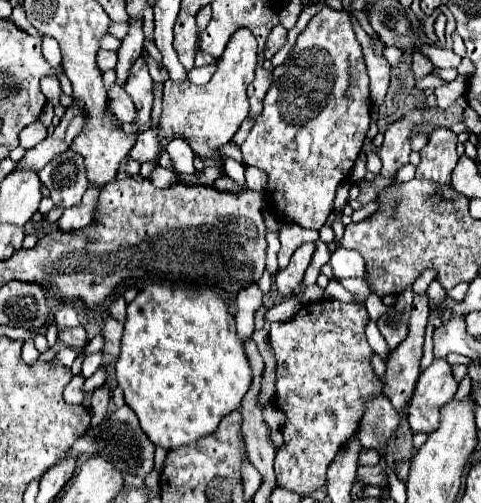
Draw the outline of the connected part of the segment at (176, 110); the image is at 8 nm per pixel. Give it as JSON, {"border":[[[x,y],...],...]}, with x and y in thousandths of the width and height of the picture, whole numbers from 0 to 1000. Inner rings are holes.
{"border":[[[495,58],[482,66],[462,113],[453,117],[453,137],[428,169],[412,173],[395,169],[391,161],[345,161],[337,193],[333,272],[378,268],[407,308],[441,312],[457,288],[482,280],[486,264],[516,233],[511,177],[528,157],[532,125],[532,74],[520,66],[520,58]]]}

